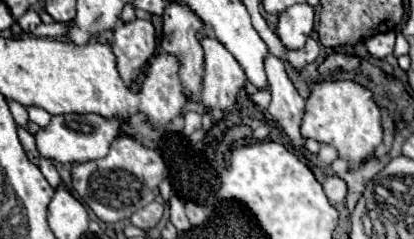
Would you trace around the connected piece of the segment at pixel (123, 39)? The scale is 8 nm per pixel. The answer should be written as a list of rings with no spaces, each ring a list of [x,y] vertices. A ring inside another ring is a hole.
[[[135,19],[129,23],[121,23],[113,29],[113,55],[117,57],[117,71],[125,85],[129,87],[131,81],[145,69],[149,59],[157,51],[155,29],[151,21]]]

